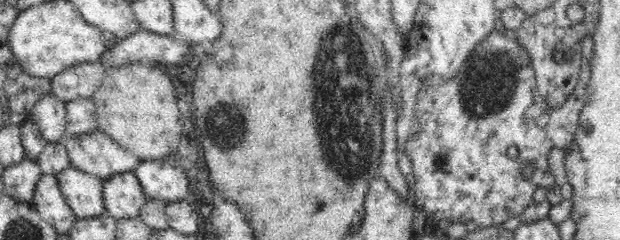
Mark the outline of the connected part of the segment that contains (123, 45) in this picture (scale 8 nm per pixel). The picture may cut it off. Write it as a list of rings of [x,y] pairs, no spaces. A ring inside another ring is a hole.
[[[139,30],[134,35],[120,40],[114,47],[108,48],[100,61],[107,69],[144,61],[157,62],[159,65],[176,65],[182,62],[188,51],[189,45],[176,41],[173,36]],[[104,56],[108,59],[104,60]]]

